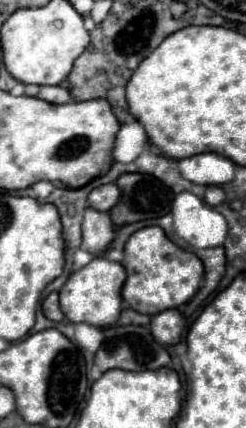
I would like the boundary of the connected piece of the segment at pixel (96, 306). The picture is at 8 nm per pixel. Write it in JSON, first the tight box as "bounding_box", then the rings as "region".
{"bounding_box":[60,256,126,326],"region":[[[96,256],[88,266],[70,274],[68,282],[60,290],[60,308],[70,322],[84,322],[90,326],[114,324],[122,310],[122,286],[126,282],[126,270],[118,262],[110,262],[104,256]]]}

